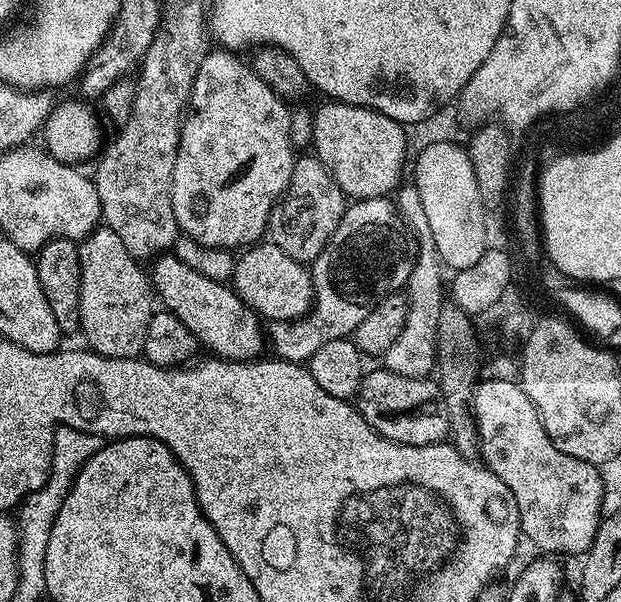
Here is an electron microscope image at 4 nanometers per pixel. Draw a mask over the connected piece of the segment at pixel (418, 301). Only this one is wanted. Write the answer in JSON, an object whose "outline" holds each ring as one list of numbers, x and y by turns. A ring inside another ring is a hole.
{"outline":[[413,185,399,186,396,192,396,206,403,220,412,228,418,248,410,280,404,288,406,320,400,329,400,337,392,341,385,355,381,356,380,363,385,370,396,373,400,377,425,379,435,370,438,357,438,322,444,306,442,300,442,295,444,299,444,281,442,285,444,267,437,251,434,250,428,221,424,217,424,205,420,205,420,193,417,189]]}

